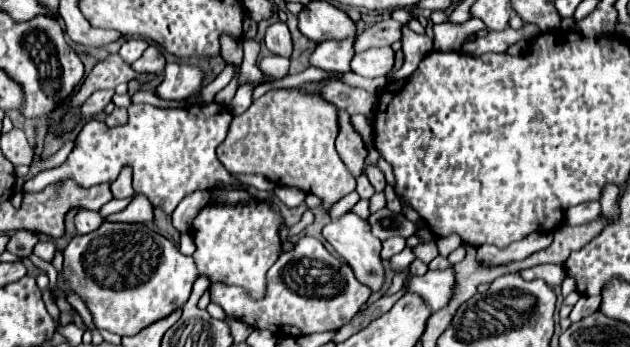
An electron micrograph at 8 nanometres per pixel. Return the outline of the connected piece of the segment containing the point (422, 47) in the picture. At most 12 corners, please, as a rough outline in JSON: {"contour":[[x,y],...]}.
{"contour":[[404,24],[404,64],[394,80],[406,78],[432,52],[432,38]]}

